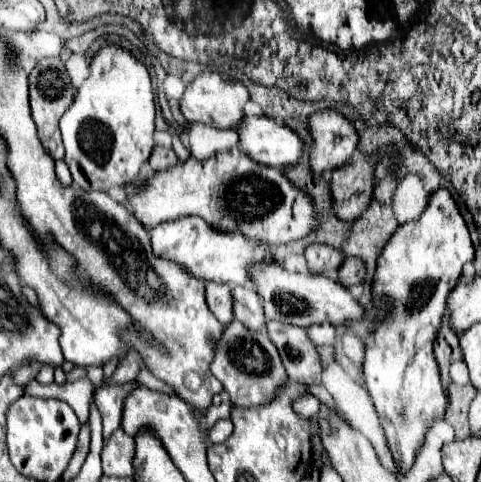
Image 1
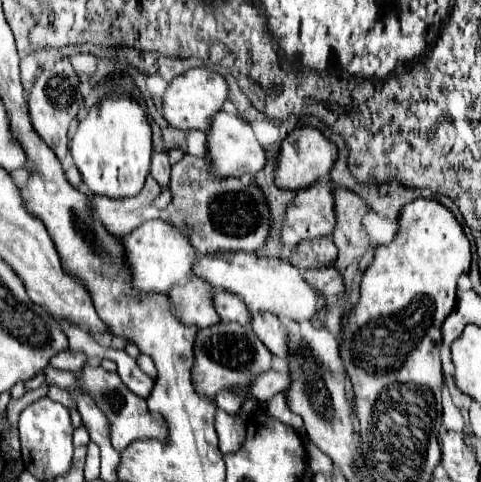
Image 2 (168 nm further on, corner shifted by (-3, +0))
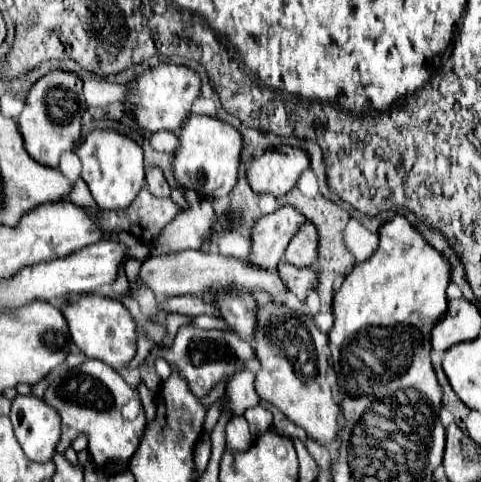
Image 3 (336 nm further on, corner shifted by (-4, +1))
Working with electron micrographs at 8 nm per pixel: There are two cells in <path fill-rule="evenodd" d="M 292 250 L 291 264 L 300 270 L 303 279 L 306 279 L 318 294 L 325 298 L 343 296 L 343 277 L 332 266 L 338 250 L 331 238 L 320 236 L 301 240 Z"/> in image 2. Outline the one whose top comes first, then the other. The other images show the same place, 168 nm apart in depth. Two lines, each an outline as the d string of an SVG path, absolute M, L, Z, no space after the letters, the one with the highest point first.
M327 236L301 240L292 250L291 264L300 271L330 266L338 255L333 240Z
M332 265L303 270L300 274L315 291L318 291L318 294L325 298L339 298L345 292L343 277Z

